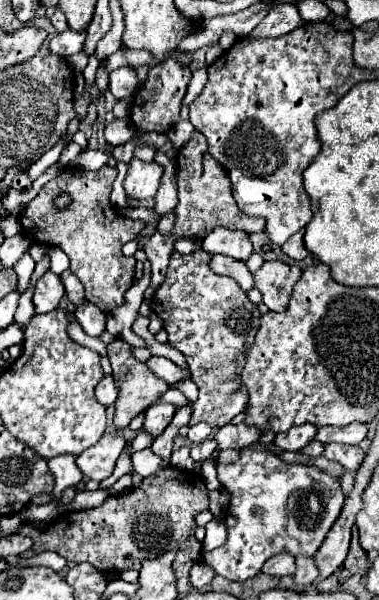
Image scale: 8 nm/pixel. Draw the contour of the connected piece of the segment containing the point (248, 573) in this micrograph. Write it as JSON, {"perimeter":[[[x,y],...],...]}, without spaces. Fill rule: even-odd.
{"perimeter":[[[262,446],[242,448],[236,462],[230,462],[230,464],[218,462],[216,468],[218,468],[218,480],[222,488],[230,494],[230,506],[224,510],[228,540],[224,546],[212,552],[202,552],[202,560],[208,566],[212,566],[216,574],[234,582],[244,582],[248,578],[254,578],[260,572],[264,560],[268,560],[268,556],[276,552],[292,552],[292,556],[300,556],[300,554],[314,556],[322,540],[330,532],[332,524],[336,522],[342,510],[342,504],[346,500],[340,488],[340,482],[328,472],[316,466],[288,464]]]}

